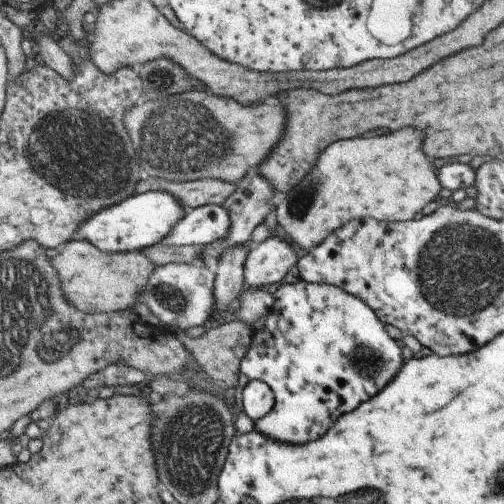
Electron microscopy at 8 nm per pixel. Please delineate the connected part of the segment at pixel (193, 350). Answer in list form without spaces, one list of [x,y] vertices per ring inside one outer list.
[[[229,320],[216,328],[208,330],[208,332],[198,336],[198,338],[186,336],[182,329],[171,330],[176,338],[184,344],[184,348],[190,350],[190,354],[194,356],[202,370],[208,374],[209,383],[212,383],[215,387],[221,386],[225,390],[237,387],[240,361],[248,352],[248,346],[250,346],[254,329],[251,329],[248,324],[244,324],[242,320]]]

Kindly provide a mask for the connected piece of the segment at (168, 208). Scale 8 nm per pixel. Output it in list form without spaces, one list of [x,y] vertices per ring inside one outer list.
[[[147,191],[142,194],[136,194],[126,198],[116,206],[102,208],[82,222],[76,228],[75,239],[92,242],[98,250],[112,253],[123,253],[132,251],[141,251],[160,244],[164,238],[168,238],[170,230],[174,230],[176,222],[180,222],[186,216],[184,206],[180,202],[162,191]]]

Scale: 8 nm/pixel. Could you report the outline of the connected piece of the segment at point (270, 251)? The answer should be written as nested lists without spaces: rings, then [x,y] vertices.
[[[271,235],[251,247],[244,264],[244,282],[252,288],[283,283],[288,271],[297,266],[299,257],[294,245]]]

